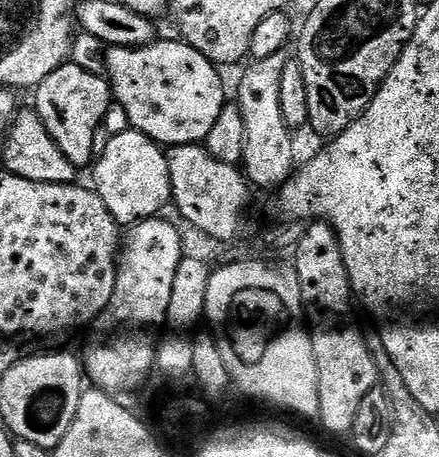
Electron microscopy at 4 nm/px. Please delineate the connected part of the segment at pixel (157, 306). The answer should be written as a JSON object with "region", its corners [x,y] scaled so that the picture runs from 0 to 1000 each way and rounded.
{"region":[[[374,473],[333,477],[312,486],[289,505],[287,527],[278,538],[278,571],[269,582],[269,615],[260,630],[260,650],[251,687],[264,696],[294,696],[301,705],[364,705],[383,696],[383,674],[394,667],[392,632],[401,626],[401,597],[410,591],[410,562],[419,556],[419,538],[410,532],[410,503]]]}

